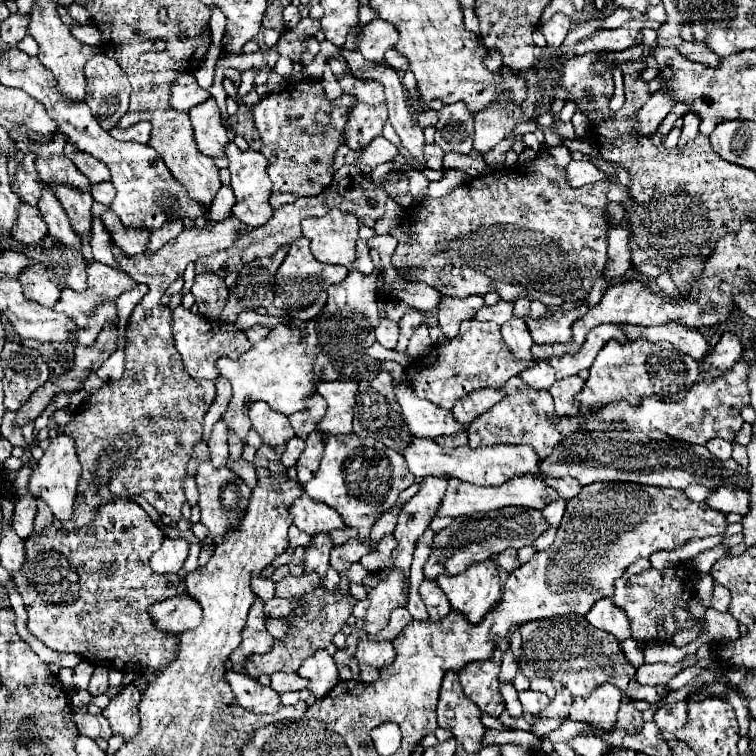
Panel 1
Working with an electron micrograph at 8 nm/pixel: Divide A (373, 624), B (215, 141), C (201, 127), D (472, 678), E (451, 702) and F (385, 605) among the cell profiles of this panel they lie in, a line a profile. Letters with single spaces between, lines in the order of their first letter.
A F
B C
D
E

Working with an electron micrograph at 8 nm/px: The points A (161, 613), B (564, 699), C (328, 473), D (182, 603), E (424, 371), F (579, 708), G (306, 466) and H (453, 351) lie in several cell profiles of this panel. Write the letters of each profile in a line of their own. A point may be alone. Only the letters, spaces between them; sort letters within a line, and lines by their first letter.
A D
B
C
E H
F
G

